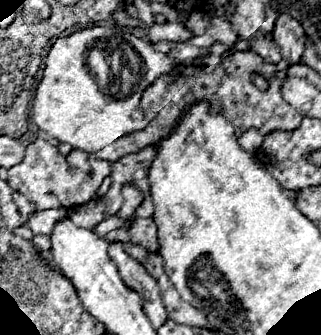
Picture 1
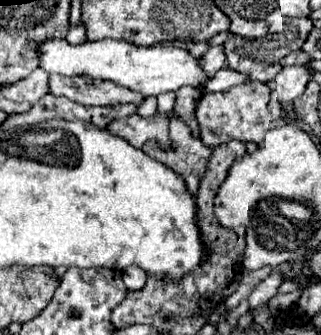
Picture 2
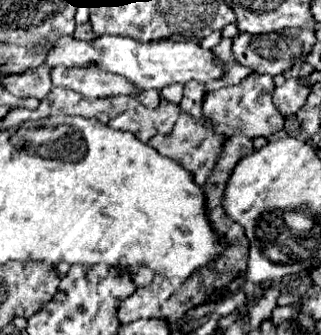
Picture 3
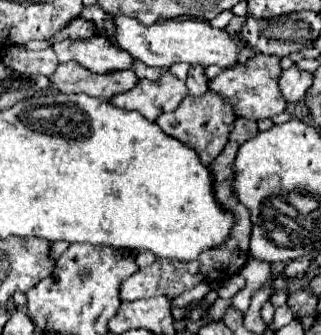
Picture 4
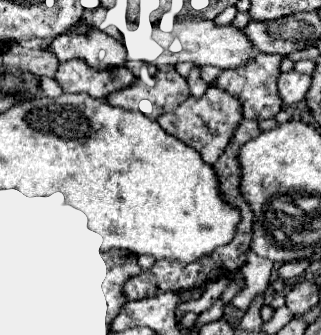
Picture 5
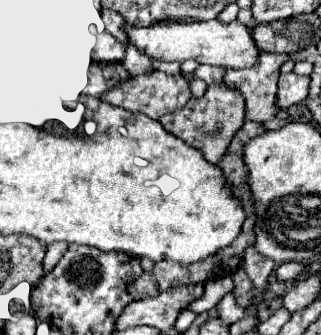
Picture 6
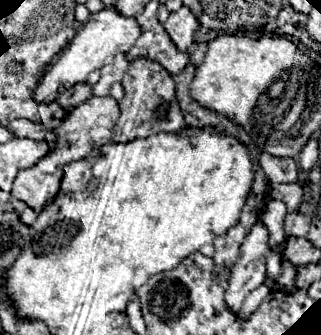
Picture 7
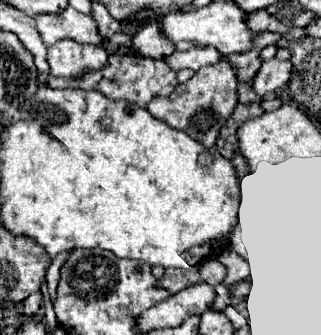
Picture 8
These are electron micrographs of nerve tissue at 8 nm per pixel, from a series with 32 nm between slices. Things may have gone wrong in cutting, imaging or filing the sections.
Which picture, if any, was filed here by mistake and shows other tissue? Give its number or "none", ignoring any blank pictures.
none

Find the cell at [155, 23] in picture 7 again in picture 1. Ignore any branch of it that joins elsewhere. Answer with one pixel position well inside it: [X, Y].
[45, 177]

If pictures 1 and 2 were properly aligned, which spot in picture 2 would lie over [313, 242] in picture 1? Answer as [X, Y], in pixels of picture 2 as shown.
[14, 253]

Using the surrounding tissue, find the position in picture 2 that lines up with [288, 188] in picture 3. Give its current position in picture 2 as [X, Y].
[286, 176]

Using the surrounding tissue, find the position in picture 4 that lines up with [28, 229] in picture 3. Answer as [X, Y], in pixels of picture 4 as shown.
[30, 205]

